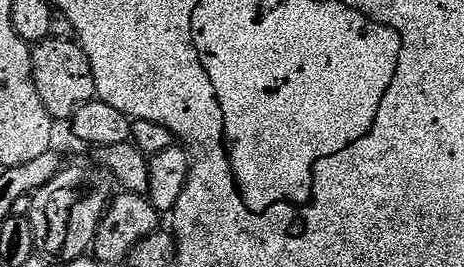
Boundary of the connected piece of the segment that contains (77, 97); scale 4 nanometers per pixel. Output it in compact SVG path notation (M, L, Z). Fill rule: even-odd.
M49 37L43 42L34 43L31 46L31 63L37 96L41 96L41 104L45 104L51 119L69 120L85 103L96 101L93 68L78 41Z

